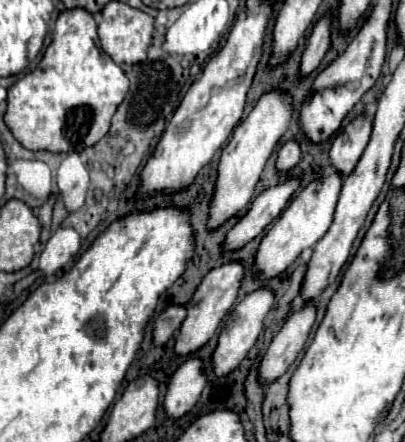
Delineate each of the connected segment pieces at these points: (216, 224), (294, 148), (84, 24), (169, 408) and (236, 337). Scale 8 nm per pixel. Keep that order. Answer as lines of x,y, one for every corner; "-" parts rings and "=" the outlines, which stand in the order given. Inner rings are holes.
271,91
271,93
265,93
257,101
255,109
247,115
247,119
243,119
235,127
235,131
233,131
233,135
219,159
215,189
213,189
213,197
211,197
211,205
209,205
207,231
219,229
225,221
235,217
251,201
255,185
259,181
259,175
265,167
265,161
269,159
273,147
277,145
279,137
285,133
285,129
291,121
291,109
293,109
291,97
287,93
=
287,141
281,149
279,149
279,155
277,155
277,171
279,173
287,173
291,171
297,163
299,163
299,157
301,157
301,151
299,151
299,145
295,141
=
69,9
59,15
51,45
37,69
9,89
5,125
29,151
81,153
109,131
111,117
127,91
123,69
99,49
93,15
85,9
=
187,359
171,377
163,399
163,413
169,419
181,419
197,403
207,377
201,371
199,359
=
257,289
251,295
247,295
241,303
237,303
235,309
227,315
225,327
219,333
217,347
215,347
215,351
211,355
211,367
213,367
215,377
229,375
245,359
245,355
249,353
249,349
255,345
255,341
259,339
259,335
263,331
263,321
267,317
267,313
271,311
273,299
275,299
275,295
269,289

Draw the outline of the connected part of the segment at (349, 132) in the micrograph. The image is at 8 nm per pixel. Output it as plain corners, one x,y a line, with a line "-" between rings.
355,119
347,127
343,127
343,131
335,137
329,151
329,159
333,169
341,177
347,177
355,171
355,165
369,143
369,135
371,135
371,119
365,121

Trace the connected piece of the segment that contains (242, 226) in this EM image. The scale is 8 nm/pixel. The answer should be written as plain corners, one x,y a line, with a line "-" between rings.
289,179
283,185
271,187
271,189
263,191
261,195
257,195
253,199
249,211
227,233
221,251
223,253
237,251
243,245
247,245
249,241
253,241
267,225
271,225
281,215
289,197
297,191
297,187
299,187
299,181

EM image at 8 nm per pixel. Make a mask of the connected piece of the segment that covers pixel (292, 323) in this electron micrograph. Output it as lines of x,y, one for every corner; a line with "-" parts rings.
313,301
305,303
285,321
285,325
273,337
269,349
265,351
261,359
261,375
265,375
261,383
273,383
273,379
279,379
289,369
289,365
301,353
313,323
315,323
315,303

